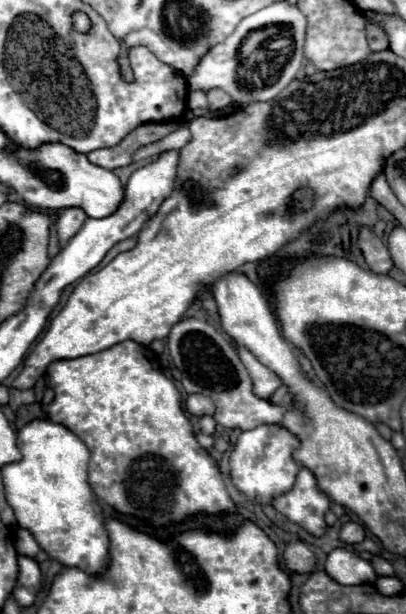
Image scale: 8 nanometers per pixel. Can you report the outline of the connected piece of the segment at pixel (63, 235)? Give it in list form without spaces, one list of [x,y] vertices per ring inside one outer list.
[[[68,208],[64,212],[60,212],[58,220],[56,220],[56,234],[58,234],[58,246],[64,248],[68,244],[68,240],[82,228],[86,220],[86,214],[80,208]]]

